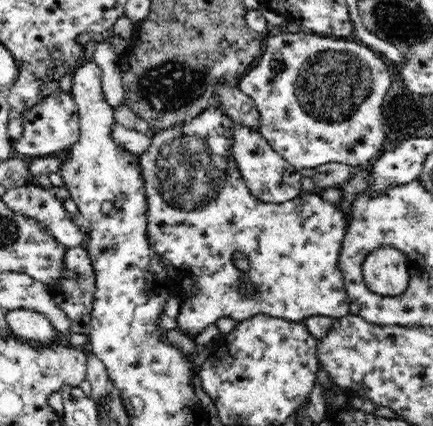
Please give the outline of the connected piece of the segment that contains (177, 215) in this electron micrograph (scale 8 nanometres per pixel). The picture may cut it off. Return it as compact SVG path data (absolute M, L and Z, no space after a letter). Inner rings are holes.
M215 104L213 109L207 108L204 112L192 118L190 122L184 122L168 130L153 130L151 132L150 147L144 153L138 155L139 167L142 167L144 183L146 183L148 243L157 252L157 255L168 259L174 267L177 267L185 275L189 276L189 279L195 285L191 296L182 297L180 301L179 312L176 318L177 328L180 330L180 333L187 336L200 334L208 325L215 324L220 317L228 317L235 319L237 322L243 322L245 319L252 318L255 315L266 314L272 318L287 319L289 322L300 322L312 316L328 316L336 319L348 315L350 302L338 261L341 244L344 240L344 215L340 213L336 206L329 205L318 194L304 192L300 197L281 204L262 202L254 197L248 189L244 178L241 177L236 162L229 155L231 121L232 119L228 117L228 113ZM236 253L242 253L245 257L248 257L249 268L246 270L246 273L242 274L235 266L234 255ZM242 279L245 279L247 283L251 283L255 287L255 295L242 295L242 292L240 292Z

